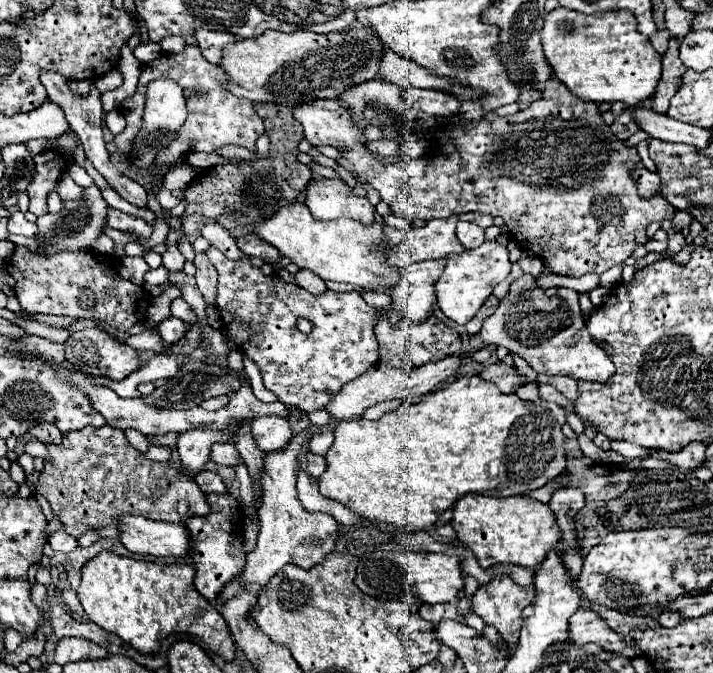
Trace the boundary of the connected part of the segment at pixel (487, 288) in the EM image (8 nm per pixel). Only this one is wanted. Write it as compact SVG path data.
M485 240L479 248L473 250L463 250L461 254L449 254L447 256L447 266L437 280L437 298L439 298L439 308L441 312L455 320L457 324L467 324L477 310L483 306L487 296L493 292L493 288L505 280L511 272L511 262L507 248L497 244L495 240Z

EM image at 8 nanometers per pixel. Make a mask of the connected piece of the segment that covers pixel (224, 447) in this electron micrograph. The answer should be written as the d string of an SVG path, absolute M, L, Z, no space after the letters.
M227 442L227 444L215 444L211 448L211 460L217 462L217 464L227 464L227 466L233 466L233 462L243 462L241 454L235 450L233 442Z

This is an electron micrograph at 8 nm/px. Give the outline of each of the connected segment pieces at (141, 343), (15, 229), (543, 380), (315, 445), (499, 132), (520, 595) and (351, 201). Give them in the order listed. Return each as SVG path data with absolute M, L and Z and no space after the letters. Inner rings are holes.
M145 330L141 334L135 334L135 336L129 336L127 338L127 344L129 346L135 346L135 348L141 348L141 350L151 350L151 352L161 352L165 350L165 344L161 342L163 338L159 338L157 330Z
M15 212L11 218L9 218L9 232L11 234L21 234L21 236L37 236L39 234L39 228L35 222L27 220L27 216L23 212Z
M537 374L539 384L551 384L555 386L567 400L577 398L577 382L569 376L547 376L547 374Z
M323 430L323 432L319 432L319 436L313 436L313 440L311 440L311 444L309 444L309 450L311 450L313 454L325 456L331 444L333 444L333 434L331 434L329 430Z
M551 74L551 78L547 80L547 86L541 90L541 98L531 102L529 108L525 110L519 110L517 114L513 116L497 116L495 112L487 112L483 118L479 118L479 122L471 122L471 120L463 120L461 126L445 126L441 128L441 136L439 136L439 148L433 156L419 156L417 160L403 160L399 158L397 162L385 162L381 160L379 154L371 152L367 148L367 142L363 138L363 128L361 126L355 126L355 122L351 122L351 114L347 114L347 108L343 108L337 100L317 100L317 102L309 102L309 104L303 104L299 108L293 108L293 116L303 124L303 130L305 130L305 140L311 144L311 146L333 146L337 150L341 150L343 158L347 158L353 166L355 166L355 172L367 182L371 184L379 194L381 194L381 200L389 204L389 208L393 210L393 214L405 218L405 220L415 220L415 218L421 218L421 220L433 220L433 218L449 218L449 216L457 216L461 212L471 212L471 210L477 210L477 212L485 212L489 216L501 216L505 220L505 226L509 228L509 232L513 234L513 238L519 242L519 246L531 254L537 254L539 258L543 256L543 260L551 266L551 272L555 274L567 274L567 276L583 276L587 272L595 272L595 274L603 274L605 270L617 266L617 264L623 264L633 248L637 244L645 244L647 242L647 234L645 234L645 226L649 222L661 222L661 220L669 220L675 212L675 208L659 194L655 194L653 198L639 198L639 192L637 192L637 186L635 186L635 178L631 176L631 168L635 168L635 164L641 162L639 154L637 154L637 148L635 146L625 146L623 140L615 138L615 134L611 132L611 128L603 122L603 114L599 112L599 106L595 102L583 102L579 98L575 98L557 78L555 74Z
M501 576L479 586L471 598L471 604L473 612L481 616L485 624L495 626L501 638L515 646L519 640L521 612L533 596L533 586L519 586L509 576Z
M313 180L307 188L305 204L317 220L351 218L365 226L375 222L375 206L367 198L355 196L343 180Z

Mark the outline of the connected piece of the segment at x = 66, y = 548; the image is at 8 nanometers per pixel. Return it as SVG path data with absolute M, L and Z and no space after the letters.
M57 530L55 534L51 534L49 544L55 552L73 552L79 546L77 538L71 538L65 530Z

